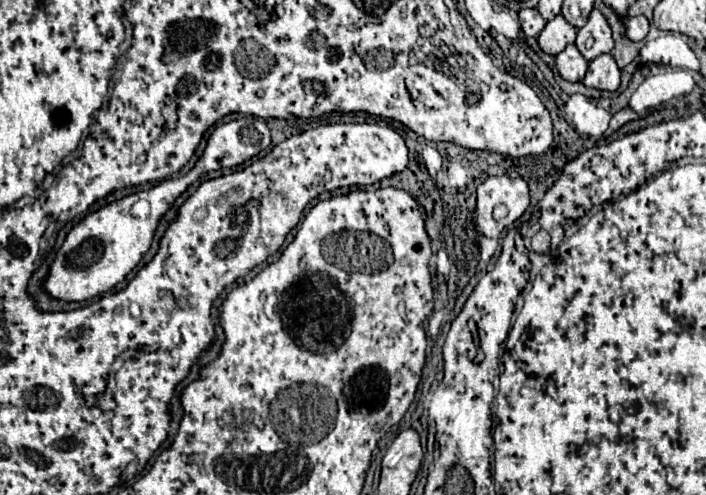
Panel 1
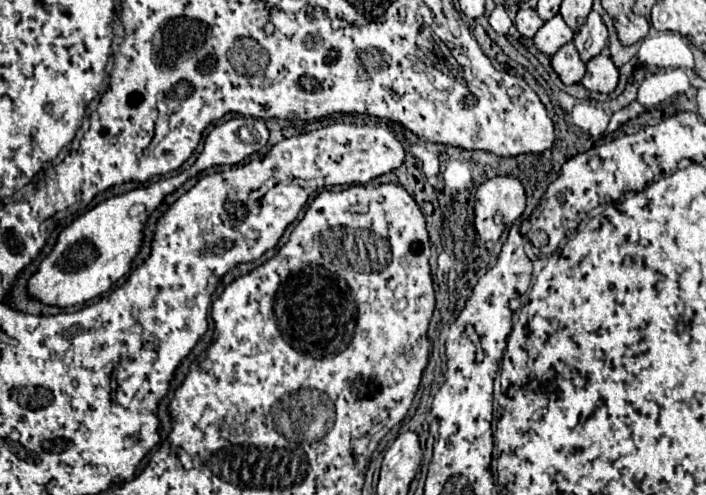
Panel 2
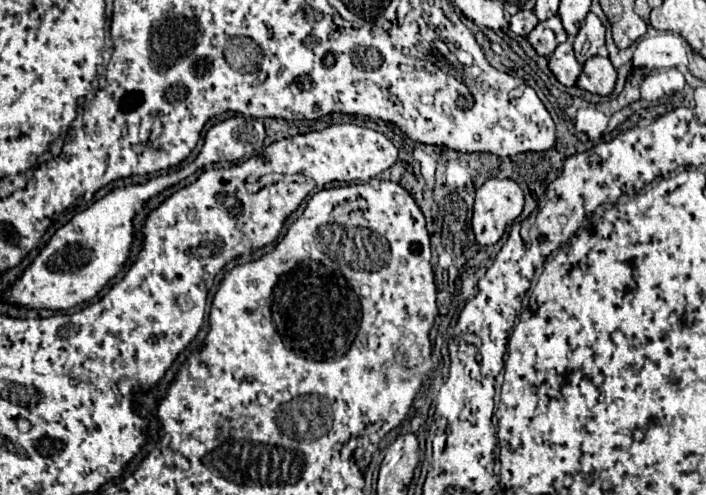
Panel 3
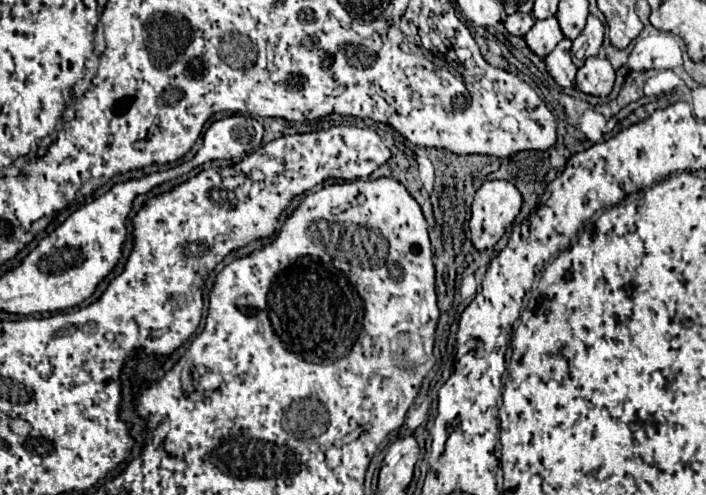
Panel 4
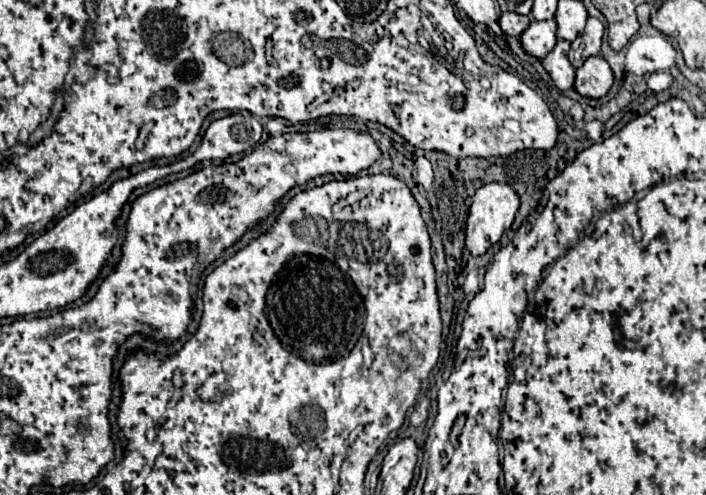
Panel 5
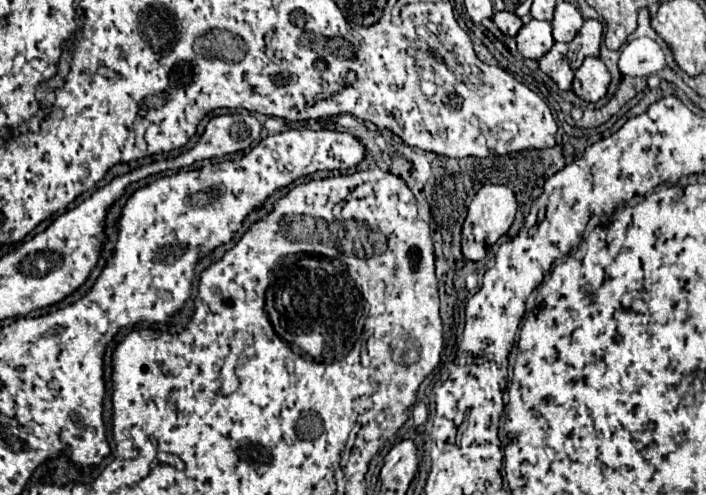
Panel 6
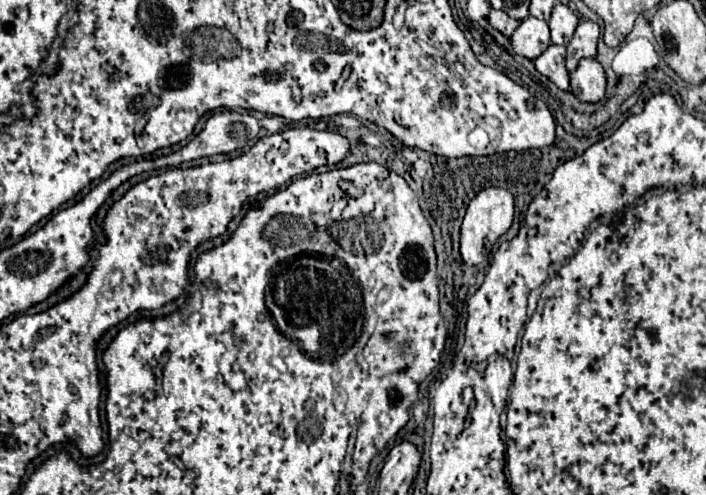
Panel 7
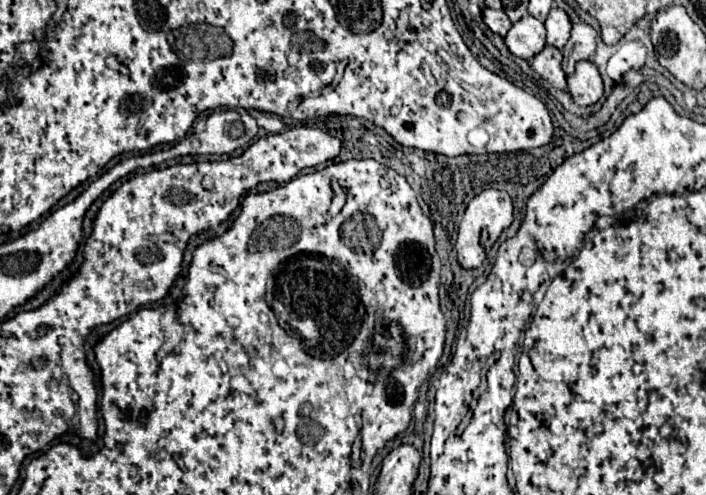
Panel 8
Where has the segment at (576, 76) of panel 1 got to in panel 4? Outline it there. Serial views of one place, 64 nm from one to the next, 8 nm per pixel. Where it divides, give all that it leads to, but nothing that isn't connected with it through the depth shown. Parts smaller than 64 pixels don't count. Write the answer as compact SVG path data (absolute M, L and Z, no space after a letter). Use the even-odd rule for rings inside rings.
M564 38L544 58L546 70L556 80L556 84L562 88L570 88L574 84L574 78L576 78L576 66L572 64L572 58L570 58L570 46L572 46L572 42L568 38Z

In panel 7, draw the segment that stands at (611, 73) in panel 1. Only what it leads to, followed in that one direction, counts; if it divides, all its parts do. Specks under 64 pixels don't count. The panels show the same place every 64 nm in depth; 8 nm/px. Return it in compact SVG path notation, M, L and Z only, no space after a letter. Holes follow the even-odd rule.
M594 58L580 60L578 68L570 74L570 92L580 102L600 102L606 94L606 74Z

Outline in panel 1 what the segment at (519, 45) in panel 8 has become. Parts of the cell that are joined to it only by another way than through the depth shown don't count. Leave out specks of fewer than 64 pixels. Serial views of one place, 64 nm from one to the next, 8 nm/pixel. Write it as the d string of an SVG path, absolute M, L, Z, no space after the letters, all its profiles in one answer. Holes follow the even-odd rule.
M556 16L554 20L550 20L544 30L538 34L538 46L546 52L556 56L558 52L562 52L568 44L572 44L576 40L576 28L570 26L564 16Z

